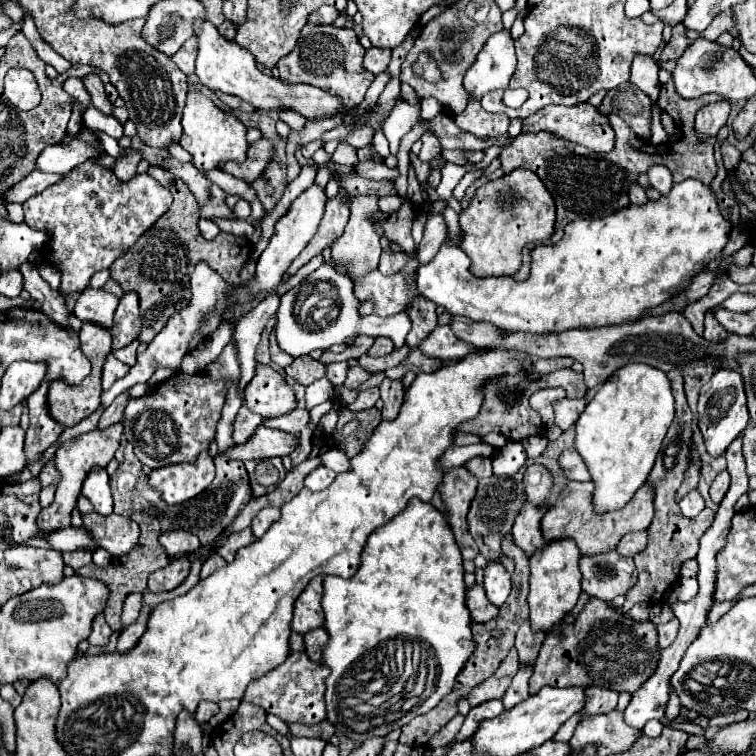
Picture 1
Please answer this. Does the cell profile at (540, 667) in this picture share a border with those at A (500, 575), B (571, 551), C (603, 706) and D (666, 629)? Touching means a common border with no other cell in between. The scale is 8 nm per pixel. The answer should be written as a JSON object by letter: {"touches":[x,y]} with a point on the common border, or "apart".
{"A":"apart","B":{"touches":[554,626]},"C":{"touches":[603,686]},"D":{"touches":[657,637]}}

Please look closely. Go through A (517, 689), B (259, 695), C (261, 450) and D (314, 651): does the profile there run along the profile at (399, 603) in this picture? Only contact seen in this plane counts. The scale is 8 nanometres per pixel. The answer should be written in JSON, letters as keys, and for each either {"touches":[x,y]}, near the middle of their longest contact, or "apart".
{"A":"apart","B":{"touches":[325,687]},"C":"apart","D":{"touches":[325,643]}}

